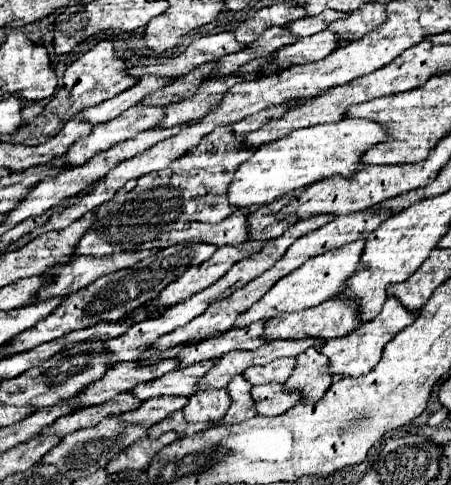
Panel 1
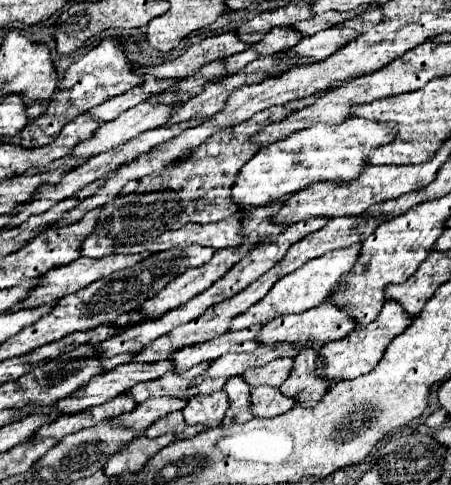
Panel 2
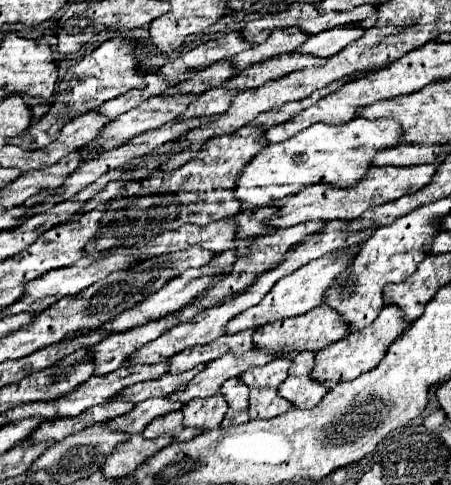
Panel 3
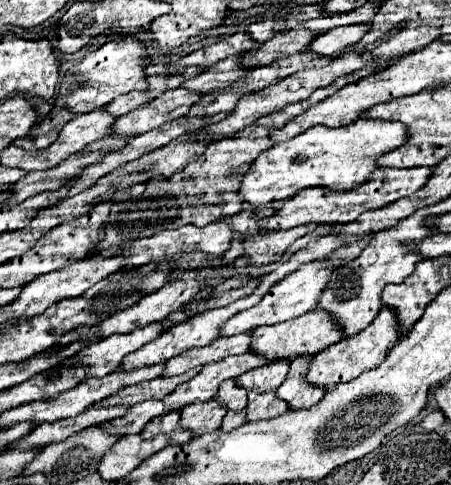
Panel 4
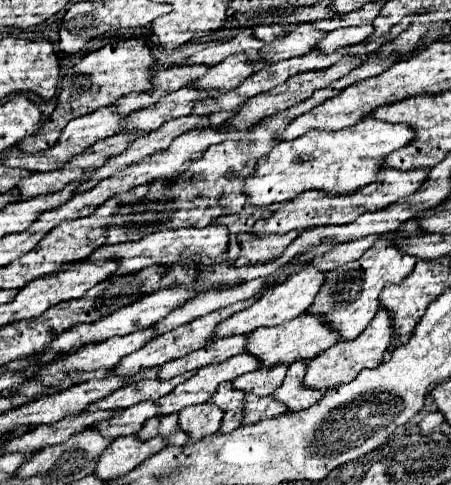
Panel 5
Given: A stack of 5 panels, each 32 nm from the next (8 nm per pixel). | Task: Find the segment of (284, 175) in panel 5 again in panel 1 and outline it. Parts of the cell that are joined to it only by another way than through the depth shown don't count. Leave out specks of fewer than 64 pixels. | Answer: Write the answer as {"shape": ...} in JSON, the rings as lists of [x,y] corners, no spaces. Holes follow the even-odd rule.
{"shape":[[[344,118],[336,124],[318,124],[296,130],[282,140],[260,146],[254,156],[236,170],[228,188],[228,202],[236,208],[248,208],[254,204],[262,206],[324,178],[338,174],[354,176],[362,168],[362,156],[368,148],[384,142],[386,138],[386,128],[382,124],[362,118]]]}

